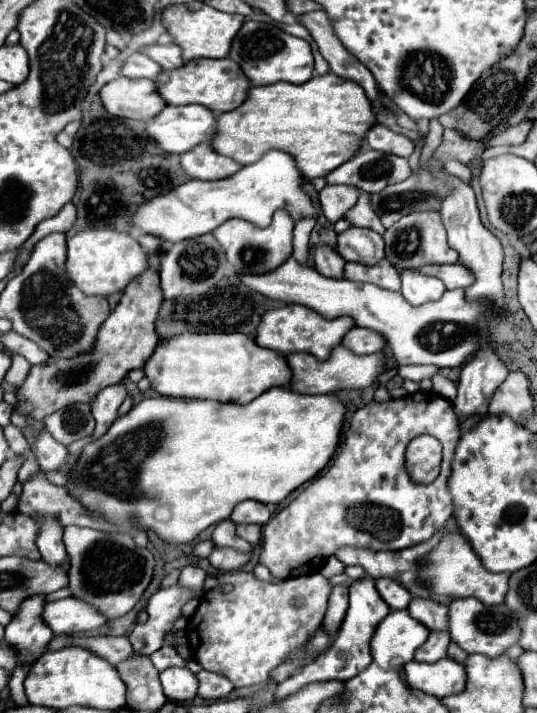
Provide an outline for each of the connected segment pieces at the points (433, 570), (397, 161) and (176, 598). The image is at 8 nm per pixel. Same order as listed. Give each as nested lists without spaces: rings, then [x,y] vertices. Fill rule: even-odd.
[[[446,535],[442,543],[424,559],[420,575],[430,583],[432,591],[450,597],[476,597],[484,605],[500,605],[508,593],[508,573],[490,573],[484,569],[480,557],[472,551],[470,543],[462,535]]]
[[[360,151],[356,157],[326,175],[328,185],[354,185],[366,193],[380,193],[384,187],[412,175],[408,159],[380,151]]]
[[[174,585],[168,589],[158,589],[148,601],[148,621],[144,625],[134,625],[128,635],[134,651],[138,655],[152,655],[164,645],[164,639],[170,631],[174,631],[174,623],[178,615],[182,615],[182,607],[186,601],[194,597],[192,591]]]

